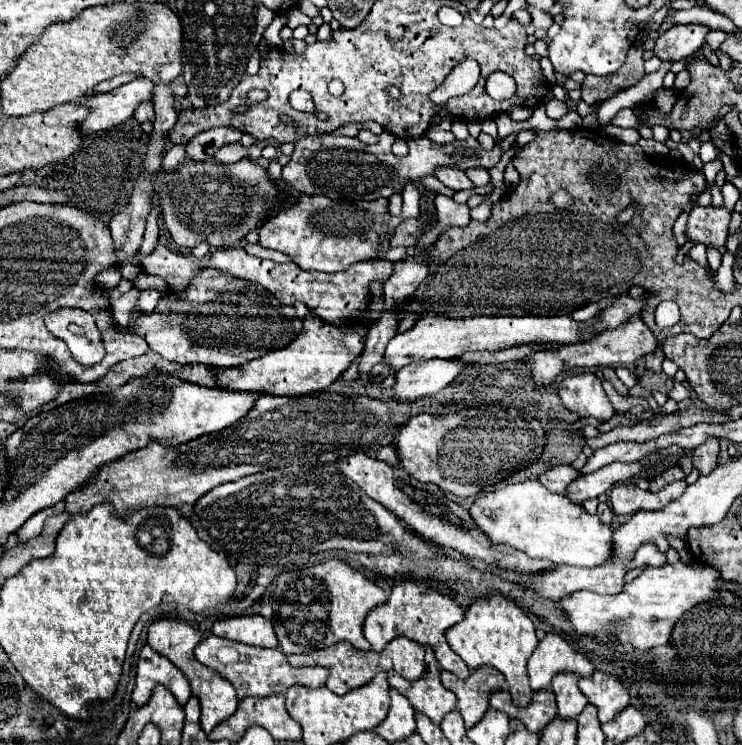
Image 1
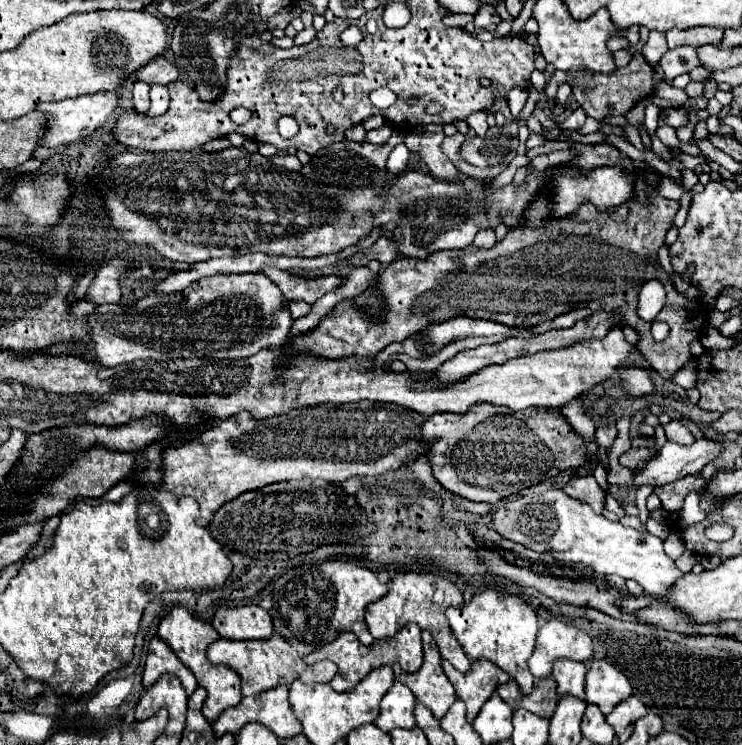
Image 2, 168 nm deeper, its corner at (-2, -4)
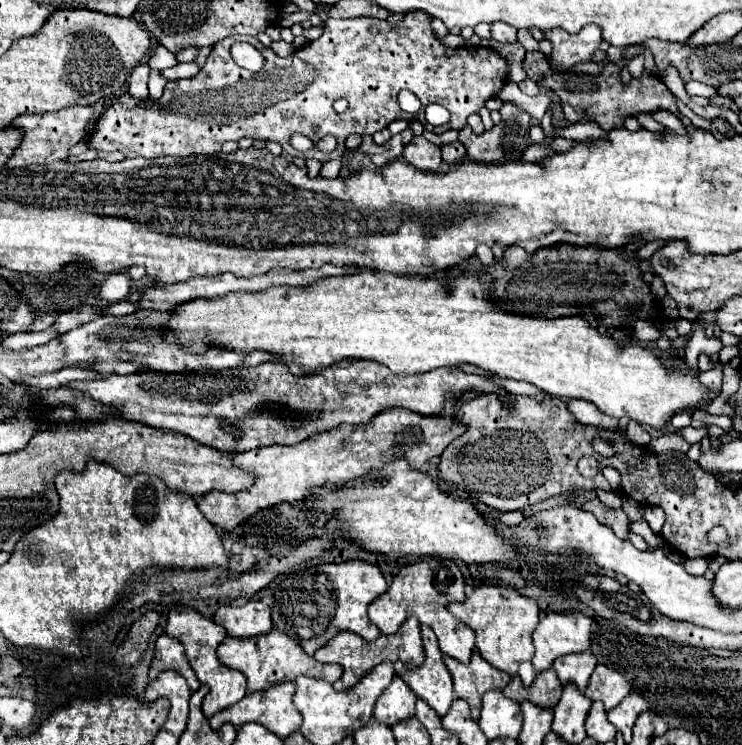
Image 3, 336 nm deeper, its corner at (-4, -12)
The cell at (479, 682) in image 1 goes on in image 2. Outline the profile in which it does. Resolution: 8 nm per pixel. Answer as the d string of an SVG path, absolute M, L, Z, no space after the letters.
M442 660L442 668L444 668L448 680L452 682L458 698L464 700L464 704L468 708L468 722L472 722L476 718L476 714L480 712L484 702L492 696L492 692L500 684L510 680L510 676L490 660L474 660L470 670L464 674L458 672L456 668L452 668L452 664L448 660Z

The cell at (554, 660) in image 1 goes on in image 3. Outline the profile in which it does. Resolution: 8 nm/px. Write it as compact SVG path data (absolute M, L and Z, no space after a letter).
M578 610L548 614L538 622L532 642L536 648L532 666L536 672L544 672L556 658L582 654L590 648L590 618Z

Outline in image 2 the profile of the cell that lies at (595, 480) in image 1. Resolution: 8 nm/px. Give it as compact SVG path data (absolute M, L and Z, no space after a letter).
M700 438L692 446L666 442L666 446L660 450L660 456L650 460L642 472L634 474L634 486L662 486L686 474L698 474L708 462L718 458L720 450L722 448L718 446L718 442L710 438Z

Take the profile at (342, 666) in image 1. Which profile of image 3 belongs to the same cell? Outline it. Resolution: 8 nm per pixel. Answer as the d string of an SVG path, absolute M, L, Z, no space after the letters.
M408 618L400 630L392 636L380 636L376 642L366 642L358 634L352 632L342 632L334 636L326 646L322 646L316 654L314 660L322 664L340 664L344 668L342 678L332 684L337 691L348 690L354 684L358 684L368 672L372 672L378 664L382 662L404 662L404 664L414 664L420 666L424 662L424 648L422 648L422 638L420 638L420 624L416 618Z

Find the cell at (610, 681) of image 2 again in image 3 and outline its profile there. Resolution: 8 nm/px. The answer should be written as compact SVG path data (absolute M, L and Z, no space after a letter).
M598 664L596 670L592 672L592 678L590 678L584 694L592 702L594 700L604 702L606 710L612 710L614 706L620 704L620 700L624 700L630 694L630 690L632 690L632 686L628 684L628 680L620 672Z

